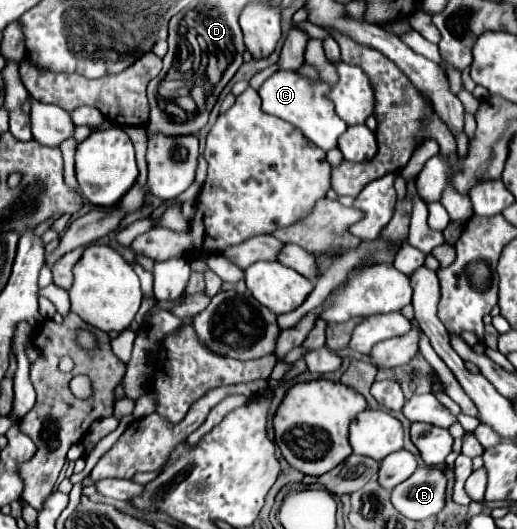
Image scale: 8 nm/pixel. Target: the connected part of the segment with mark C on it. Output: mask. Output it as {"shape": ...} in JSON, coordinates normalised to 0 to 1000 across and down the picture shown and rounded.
{"shape":[[[534,136],[526,140],[507,166],[499,170],[507,185],[507,208],[518,216],[530,216],[545,227],[557,227],[569,234],[584,253],[603,265],[615,280],[623,284],[642,284],[654,280],[654,261],[669,250],[669,231],[654,223],[654,216],[642,208],[642,193],[627,185],[627,163],[596,163],[588,147],[580,147],[576,136]]]}

